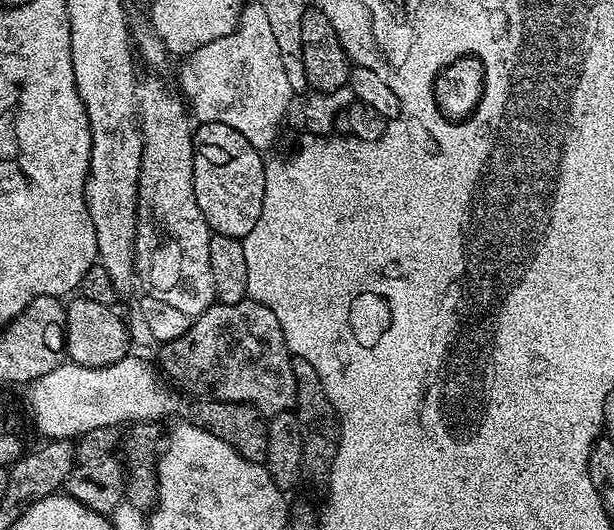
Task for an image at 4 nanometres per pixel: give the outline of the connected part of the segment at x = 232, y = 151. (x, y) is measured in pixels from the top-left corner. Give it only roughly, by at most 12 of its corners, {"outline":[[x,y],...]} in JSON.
{"outline":[[229,125],[193,131],[193,193],[212,232],[261,217],[265,159]]}

